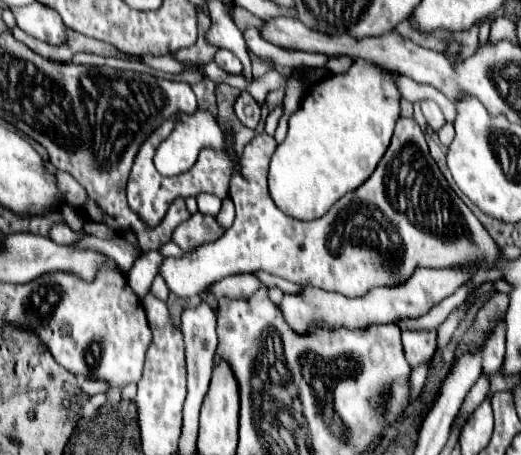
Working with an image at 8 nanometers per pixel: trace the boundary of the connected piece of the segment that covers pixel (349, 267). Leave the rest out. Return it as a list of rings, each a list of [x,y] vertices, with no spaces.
[[[399,118],[391,146],[381,158],[379,166],[357,190],[339,198],[321,218],[317,220],[295,220],[281,212],[271,200],[265,174],[269,170],[269,160],[277,148],[275,138],[269,134],[259,134],[247,146],[239,158],[239,172],[231,178],[231,200],[235,204],[233,226],[215,242],[203,244],[195,252],[183,258],[165,258],[159,274],[167,280],[167,286],[179,298],[193,298],[209,284],[215,284],[223,276],[243,274],[243,272],[269,272],[281,276],[299,286],[321,288],[327,292],[339,292],[343,296],[363,296],[369,288],[391,286],[407,280],[417,266],[427,268],[447,268],[447,266],[467,266],[475,264],[489,268],[499,256],[499,246],[473,216],[473,212],[461,202],[461,198],[449,188],[441,170],[429,154],[425,134],[413,118]]]

